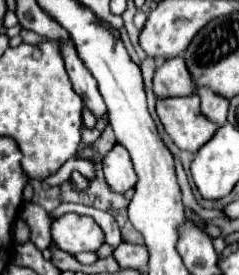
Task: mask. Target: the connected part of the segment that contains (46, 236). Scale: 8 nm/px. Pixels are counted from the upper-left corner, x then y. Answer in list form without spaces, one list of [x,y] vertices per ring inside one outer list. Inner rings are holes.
[[[24,202],[18,212],[18,218],[22,218],[30,228],[30,242],[38,250],[46,250],[50,246],[50,222],[52,222],[48,212],[34,202]]]

